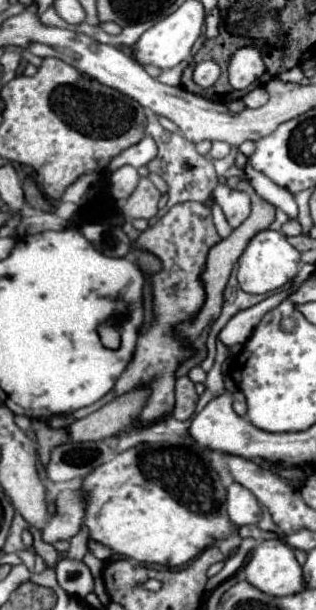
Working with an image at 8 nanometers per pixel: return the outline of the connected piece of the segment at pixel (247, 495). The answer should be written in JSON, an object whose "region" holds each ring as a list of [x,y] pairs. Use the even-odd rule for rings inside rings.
{"region":[[[239,483],[227,489],[227,511],[235,525],[253,525],[261,521],[261,505],[255,495]]]}

